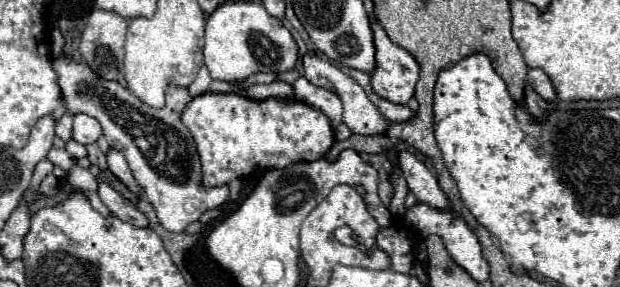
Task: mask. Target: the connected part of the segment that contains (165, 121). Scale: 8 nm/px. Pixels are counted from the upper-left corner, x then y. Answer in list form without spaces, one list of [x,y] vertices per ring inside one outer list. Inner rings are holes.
[[[62,57],[54,59],[54,71],[58,73],[58,85],[62,87],[68,113],[88,113],[100,121],[106,141],[112,149],[122,151],[146,199],[154,205],[158,219],[160,215],[168,215],[168,231],[184,232],[188,223],[198,221],[204,211],[216,209],[228,199],[228,185],[202,187],[198,151],[190,131],[180,119],[186,103],[192,101],[188,89],[170,85],[166,91],[166,107],[152,109],[116,81],[100,79],[86,63]]]

